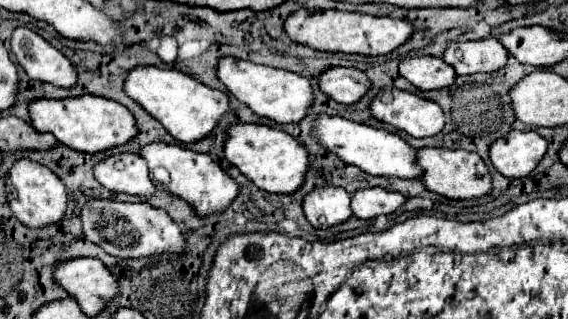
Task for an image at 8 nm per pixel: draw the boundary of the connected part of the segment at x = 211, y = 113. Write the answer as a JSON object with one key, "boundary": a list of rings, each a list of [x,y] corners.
{"boundary":[[[134,67],[128,71],[124,93],[130,99],[136,99],[140,107],[144,107],[154,119],[162,123],[162,127],[178,141],[192,143],[206,137],[216,121],[230,111],[228,97],[212,87],[198,83],[196,79],[174,71],[174,69],[158,69],[158,67]]]}

